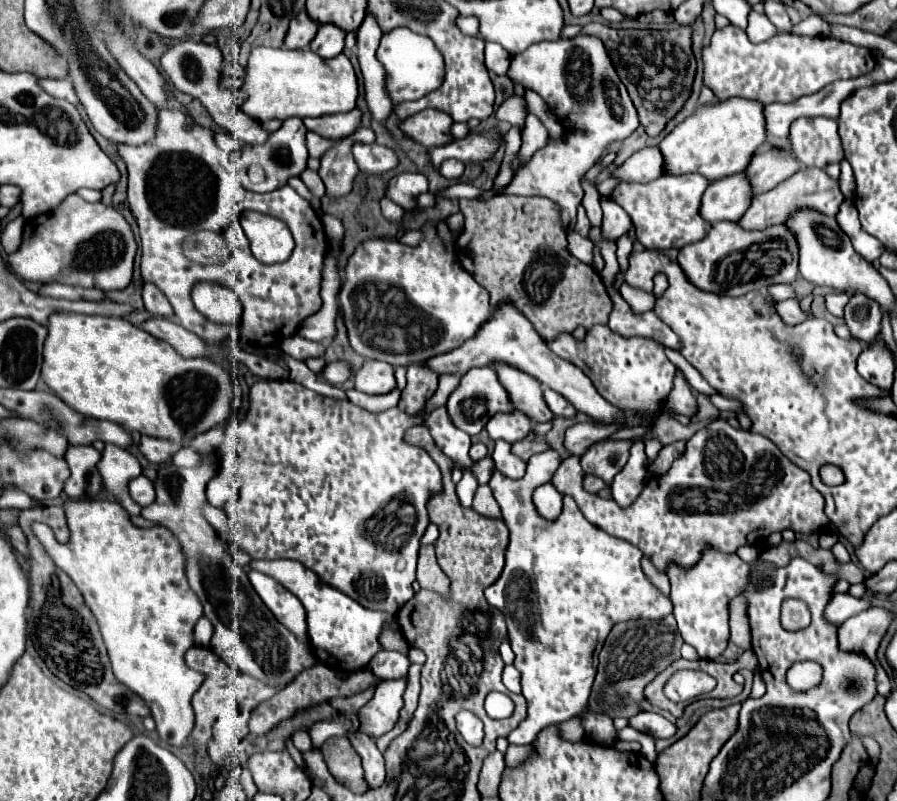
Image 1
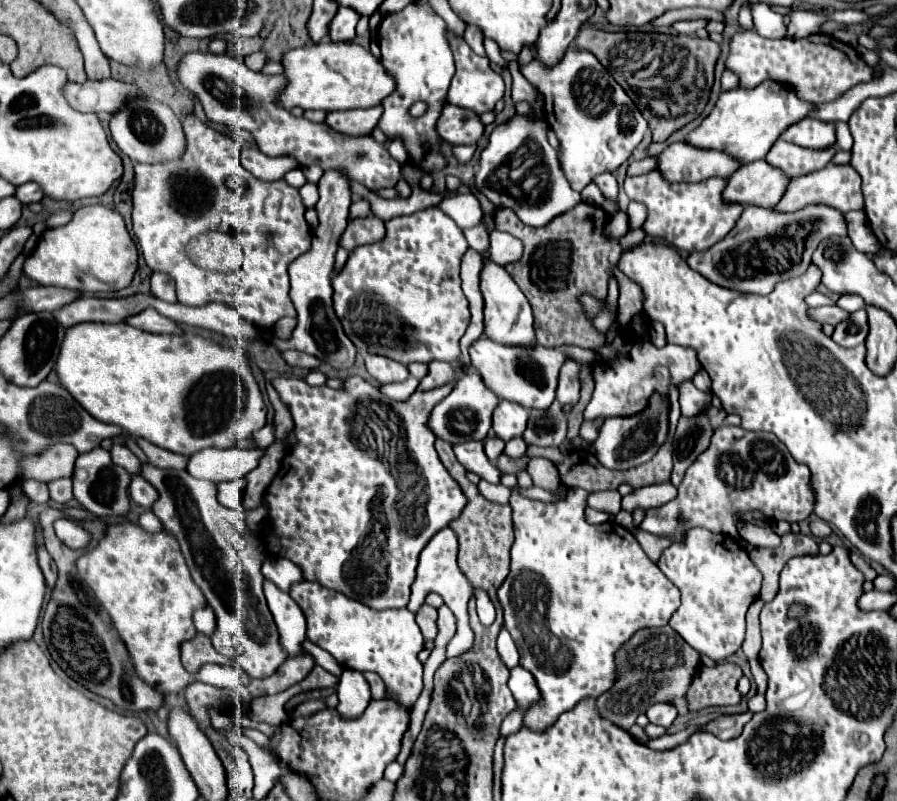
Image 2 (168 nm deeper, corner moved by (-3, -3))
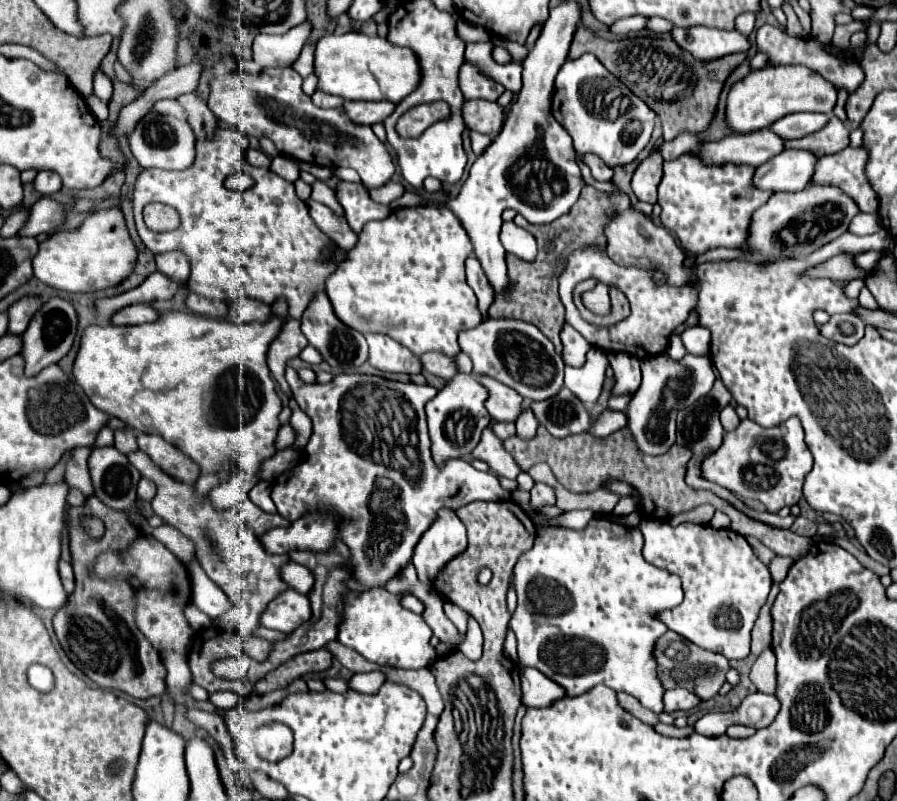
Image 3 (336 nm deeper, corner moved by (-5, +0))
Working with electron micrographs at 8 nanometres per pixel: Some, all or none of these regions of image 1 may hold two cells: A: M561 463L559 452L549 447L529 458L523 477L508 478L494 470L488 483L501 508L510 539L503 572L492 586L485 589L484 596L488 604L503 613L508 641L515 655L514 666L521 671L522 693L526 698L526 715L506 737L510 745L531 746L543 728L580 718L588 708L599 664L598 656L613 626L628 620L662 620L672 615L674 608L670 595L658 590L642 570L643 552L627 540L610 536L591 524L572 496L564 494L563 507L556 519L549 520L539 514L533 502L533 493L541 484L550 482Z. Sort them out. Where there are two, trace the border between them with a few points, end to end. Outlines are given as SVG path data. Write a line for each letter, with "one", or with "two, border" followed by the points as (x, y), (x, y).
A: one

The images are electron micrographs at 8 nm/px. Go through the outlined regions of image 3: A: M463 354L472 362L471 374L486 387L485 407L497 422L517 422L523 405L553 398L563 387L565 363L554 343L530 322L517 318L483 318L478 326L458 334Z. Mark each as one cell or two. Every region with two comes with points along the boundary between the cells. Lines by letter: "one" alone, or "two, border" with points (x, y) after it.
A: two, border (477, 377), (480, 374), (491, 376), (512, 388), (526, 402)

